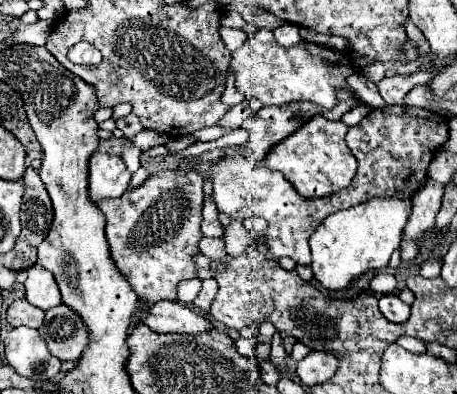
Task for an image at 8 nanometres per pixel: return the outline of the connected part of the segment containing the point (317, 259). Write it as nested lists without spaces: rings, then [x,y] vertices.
[[[372,198],[370,202],[362,202],[358,206],[352,206],[350,210],[340,210],[336,214],[330,214],[310,236],[310,248],[312,248],[312,270],[314,278],[322,284],[322,288],[332,290],[332,292],[346,292],[358,276],[370,272],[370,270],[380,270],[388,264],[392,252],[400,246],[402,240],[402,230],[408,222],[412,208],[412,200],[392,200],[392,198]]]

